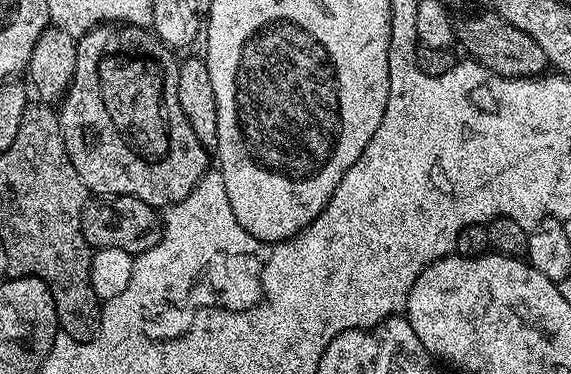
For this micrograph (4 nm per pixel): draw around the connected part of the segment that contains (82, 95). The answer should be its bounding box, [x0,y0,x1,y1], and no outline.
[58,25,210,209]

